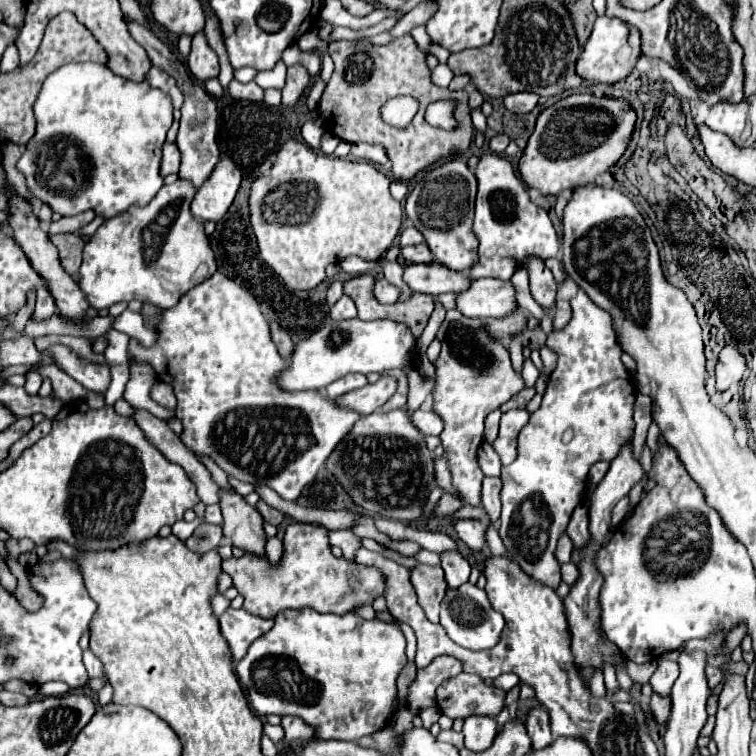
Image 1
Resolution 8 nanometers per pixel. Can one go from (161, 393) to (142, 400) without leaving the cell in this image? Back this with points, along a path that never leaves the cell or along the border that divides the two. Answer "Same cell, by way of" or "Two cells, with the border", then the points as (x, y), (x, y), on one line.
Two cells, with the border (157, 380), (154, 383), (154, 385), (152, 385), (150, 397), (152, 397), (152, 399), (156, 401), (158, 405), (161, 405), (163, 408), (175, 412)

